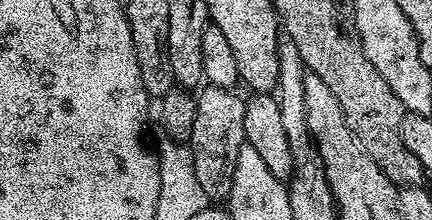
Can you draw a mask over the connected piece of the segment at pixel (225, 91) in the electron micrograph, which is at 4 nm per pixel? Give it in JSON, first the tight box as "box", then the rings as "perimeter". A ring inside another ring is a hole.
{"box":[188,85,247,201],"perimeter":[[[206,85],[197,92],[194,100],[196,113],[192,116],[188,146],[194,155],[196,178],[200,180],[204,193],[212,201],[229,200],[232,193],[232,177],[236,177],[236,153],[246,142],[244,113],[247,100],[241,99],[238,93],[229,87]]]}

